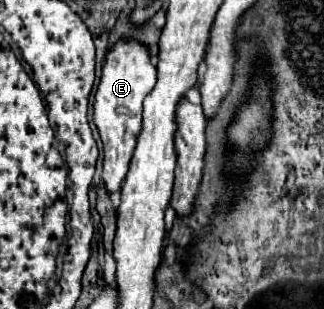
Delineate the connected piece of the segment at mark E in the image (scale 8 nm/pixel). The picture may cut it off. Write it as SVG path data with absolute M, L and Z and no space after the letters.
M118 42L112 48L112 52L106 54L94 102L94 124L100 132L100 140L104 146L102 180L108 194L114 194L122 188L138 132L142 130L142 102L150 94L154 84L156 84L156 68L150 64L150 54L142 44Z

